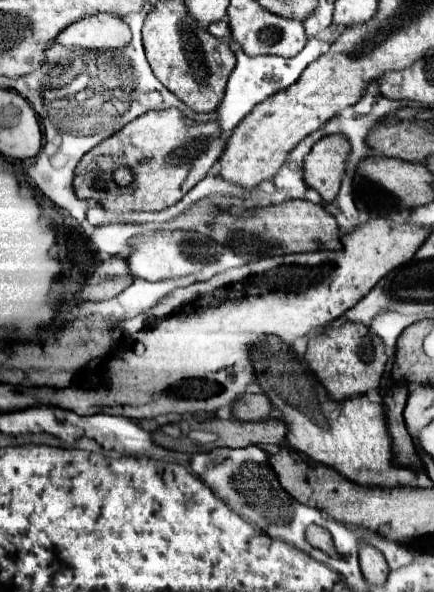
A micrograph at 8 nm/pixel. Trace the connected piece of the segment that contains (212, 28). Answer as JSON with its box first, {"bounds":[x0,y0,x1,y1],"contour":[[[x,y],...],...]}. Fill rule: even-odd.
{"bounds":[207,21,231,43],"contour":[[[217,21],[217,23],[211,23],[211,25],[207,27],[207,31],[209,31],[209,33],[213,33],[215,37],[223,39],[225,43],[227,43],[227,41],[229,41],[229,37],[231,37],[231,29],[229,29],[229,23],[227,23],[227,21]]]}

